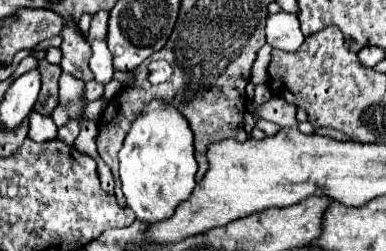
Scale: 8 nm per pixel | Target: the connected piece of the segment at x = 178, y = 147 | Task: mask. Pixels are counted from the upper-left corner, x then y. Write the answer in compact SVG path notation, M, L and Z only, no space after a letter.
M152 100L142 108L140 116L136 118L136 122L132 122L132 126L124 138L124 144L122 144L118 158L120 158L122 190L124 190L128 206L134 210L138 220L154 224L154 222L160 222L164 218L170 218L174 214L176 206L187 200L196 186L195 176L198 165L194 160L192 130L188 126L188 122L184 120L184 116L180 112L174 112L174 108L168 102Z

